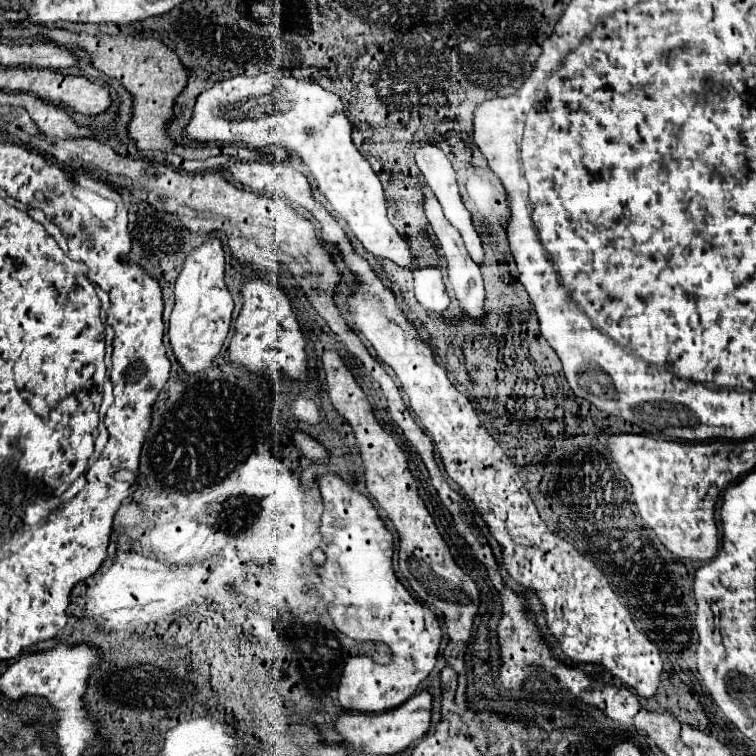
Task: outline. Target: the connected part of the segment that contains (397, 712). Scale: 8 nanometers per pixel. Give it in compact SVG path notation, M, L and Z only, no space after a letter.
M420 691L412 695L408 701L402 705L376 715L342 715L338 721L338 731L344 735L344 741L354 745L356 751L364 755L392 755L398 751L404 751L412 741L422 739L432 723L432 693L430 691Z

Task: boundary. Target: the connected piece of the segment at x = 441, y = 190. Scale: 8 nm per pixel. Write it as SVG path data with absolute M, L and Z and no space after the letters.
M430 143L422 145L422 147L416 151L416 163L418 163L418 167L420 167L422 175L424 175L424 181L430 185L430 189L434 189L434 195L438 197L438 201L440 201L440 205L442 205L442 209L444 209L446 219L460 231L460 235L462 235L462 239L464 239L464 243L466 243L466 249L468 249L470 257L472 257L478 265L482 265L482 259L484 259L482 241L480 241L476 229L474 229L474 225L472 225L472 221L470 221L470 211L464 207L464 203L462 203L462 199L460 199L458 185L456 185L456 173L454 173L454 169L452 169L452 163L448 161L448 157L444 155L442 149L438 149L436 145L430 145Z

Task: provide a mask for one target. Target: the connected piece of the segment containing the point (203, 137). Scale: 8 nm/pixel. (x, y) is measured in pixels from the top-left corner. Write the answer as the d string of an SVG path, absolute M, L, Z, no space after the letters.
M278 69L256 77L232 77L216 83L196 99L192 121L186 127L186 135L196 141L242 141L252 149L264 149L270 147L270 143L278 143L284 149L298 153L310 167L328 209L350 225L366 251L378 259L390 259L396 265L414 271L416 299L430 311L446 311L450 307L450 295L446 293L440 269L414 263L416 255L412 253L410 243L388 221L382 183L370 163L354 147L350 133L352 123L336 93L322 89L314 81L294 79Z

